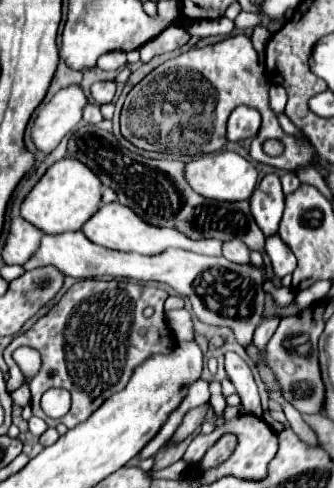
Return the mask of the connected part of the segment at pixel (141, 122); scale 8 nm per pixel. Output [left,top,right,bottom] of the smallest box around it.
[121,34,317,170]

